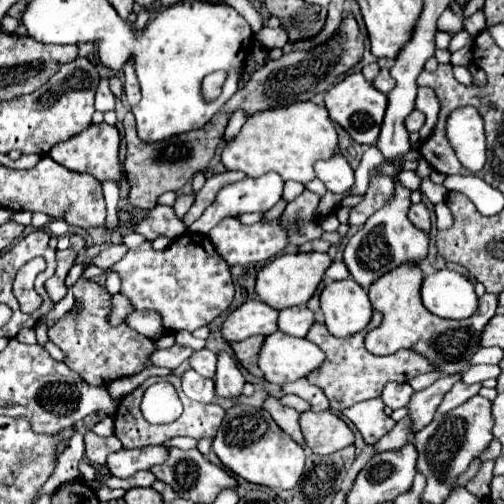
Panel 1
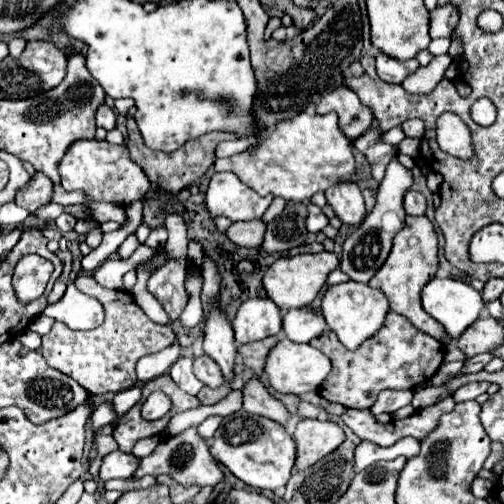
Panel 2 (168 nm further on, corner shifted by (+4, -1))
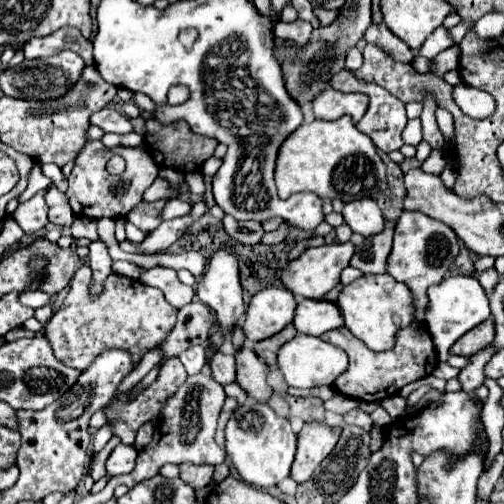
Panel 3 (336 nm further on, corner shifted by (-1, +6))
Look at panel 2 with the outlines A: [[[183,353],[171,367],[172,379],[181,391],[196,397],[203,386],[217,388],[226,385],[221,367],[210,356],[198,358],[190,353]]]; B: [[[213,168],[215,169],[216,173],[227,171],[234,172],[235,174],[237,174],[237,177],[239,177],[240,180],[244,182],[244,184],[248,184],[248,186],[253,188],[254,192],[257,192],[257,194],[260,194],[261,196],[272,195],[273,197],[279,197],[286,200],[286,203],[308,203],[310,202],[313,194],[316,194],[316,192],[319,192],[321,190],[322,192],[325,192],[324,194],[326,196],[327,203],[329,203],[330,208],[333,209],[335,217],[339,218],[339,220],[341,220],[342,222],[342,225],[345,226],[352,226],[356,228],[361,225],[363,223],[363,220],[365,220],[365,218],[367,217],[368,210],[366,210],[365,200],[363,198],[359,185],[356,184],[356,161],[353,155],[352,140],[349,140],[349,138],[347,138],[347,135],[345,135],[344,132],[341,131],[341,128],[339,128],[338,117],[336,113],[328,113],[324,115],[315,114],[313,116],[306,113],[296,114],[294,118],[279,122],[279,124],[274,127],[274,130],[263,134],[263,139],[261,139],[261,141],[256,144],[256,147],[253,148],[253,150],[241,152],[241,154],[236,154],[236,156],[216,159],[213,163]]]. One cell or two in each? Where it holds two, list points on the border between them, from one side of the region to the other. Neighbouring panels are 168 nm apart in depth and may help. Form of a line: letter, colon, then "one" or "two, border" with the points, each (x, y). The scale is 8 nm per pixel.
A: two, border (194, 358), (191, 367), (193, 374), (204, 384)
B: two, border (355, 183), (340, 181), (324, 191)

